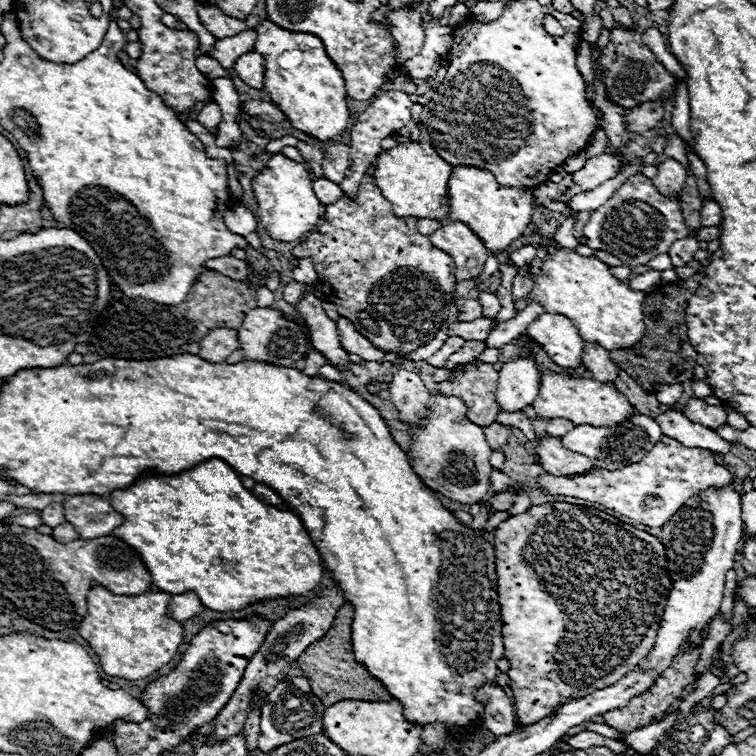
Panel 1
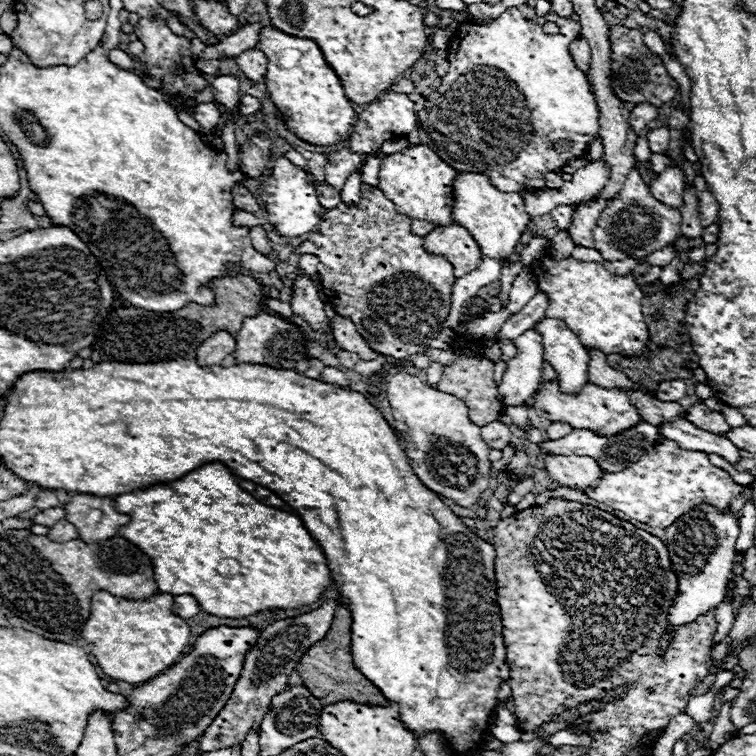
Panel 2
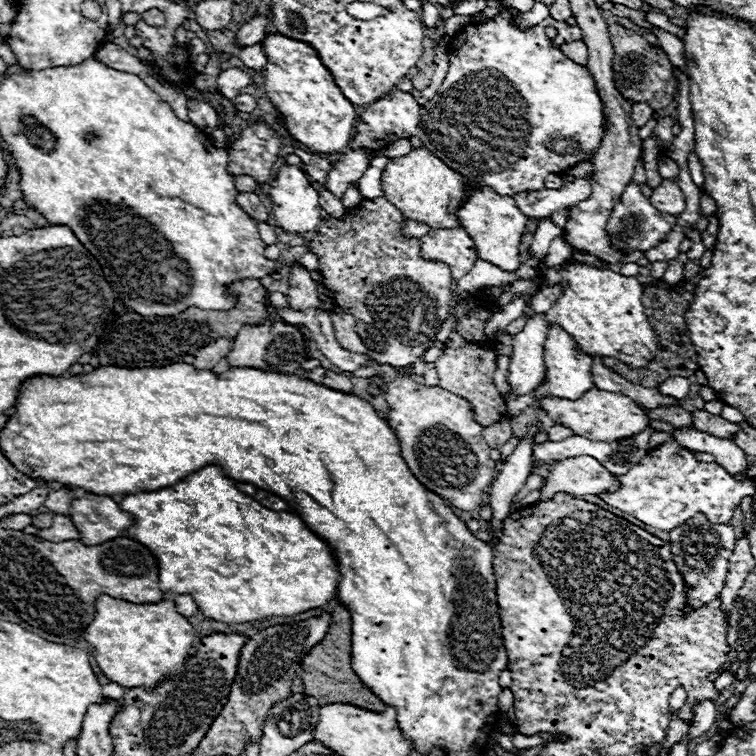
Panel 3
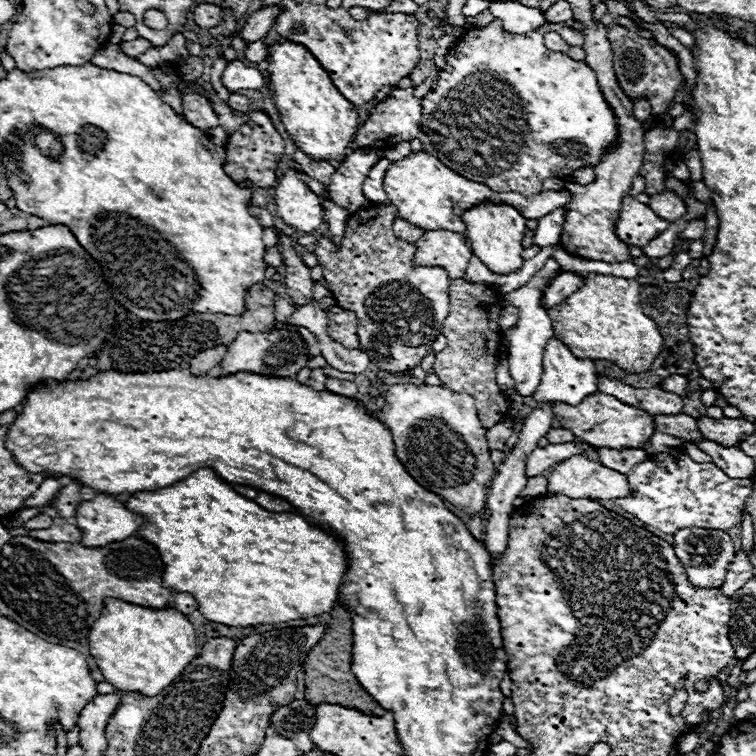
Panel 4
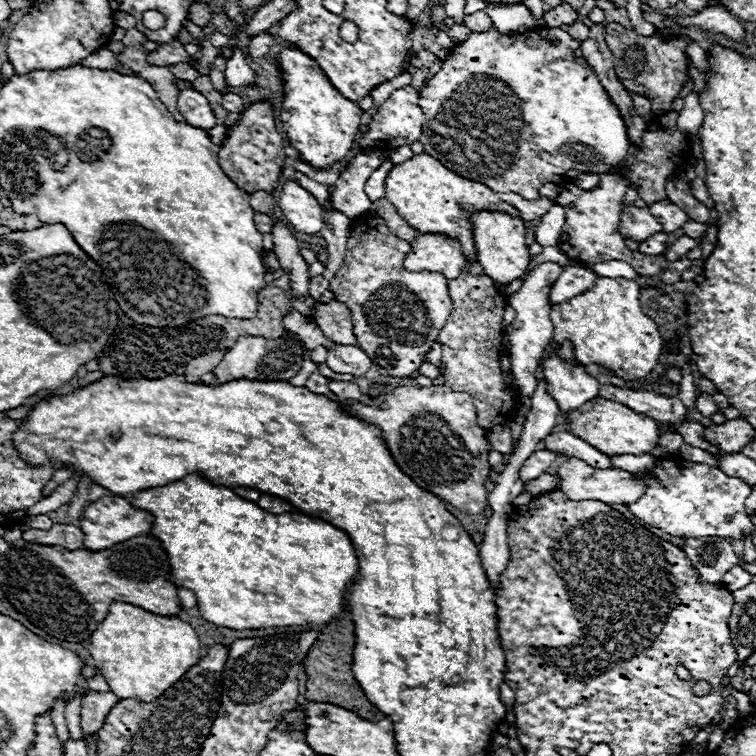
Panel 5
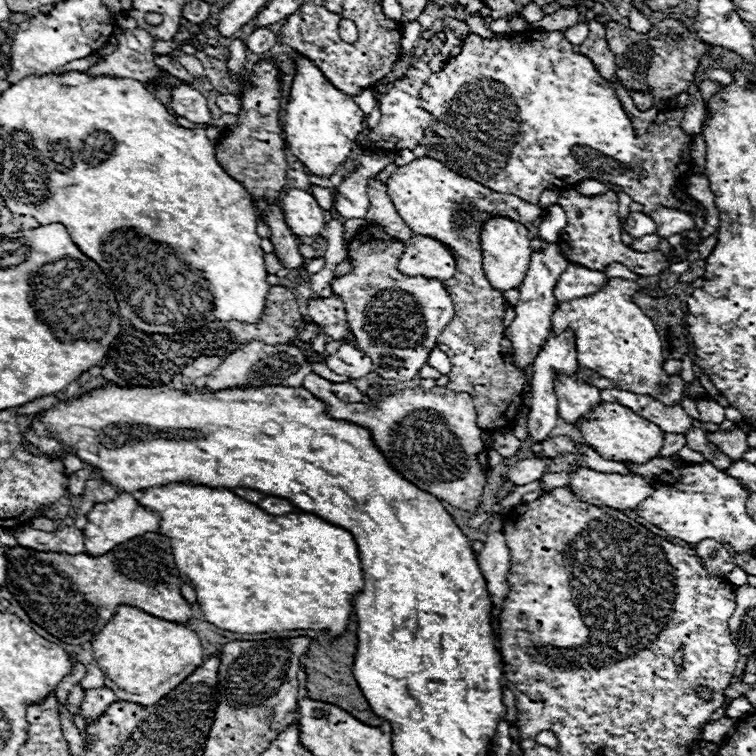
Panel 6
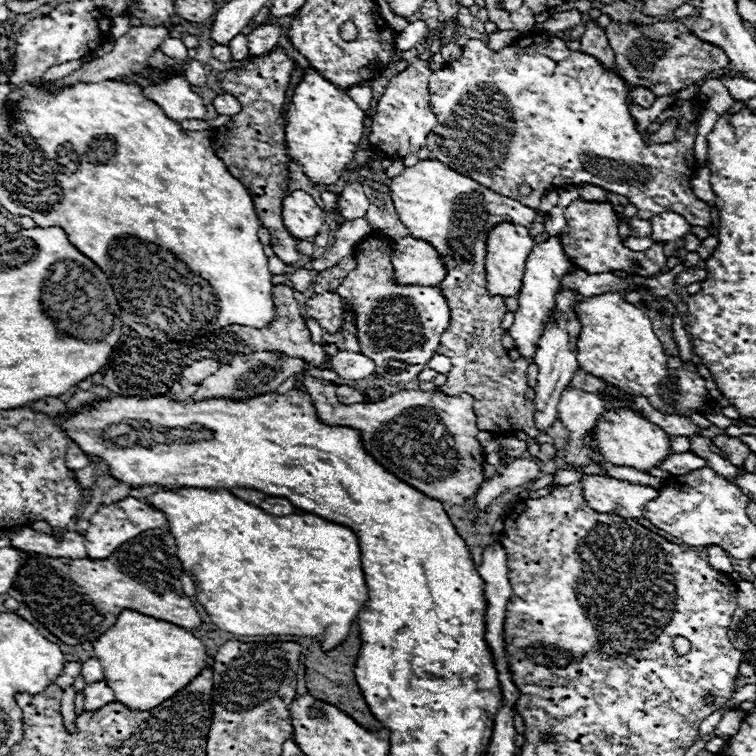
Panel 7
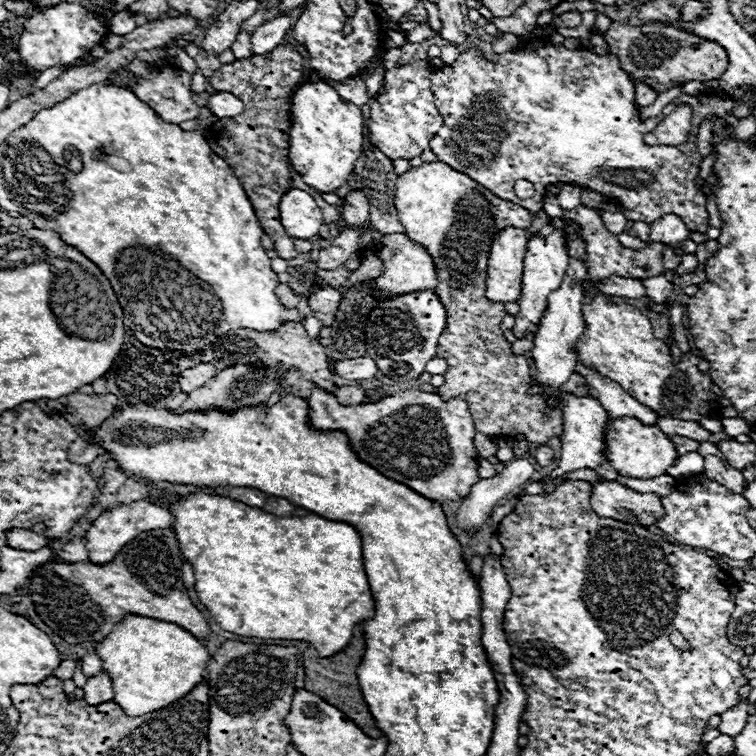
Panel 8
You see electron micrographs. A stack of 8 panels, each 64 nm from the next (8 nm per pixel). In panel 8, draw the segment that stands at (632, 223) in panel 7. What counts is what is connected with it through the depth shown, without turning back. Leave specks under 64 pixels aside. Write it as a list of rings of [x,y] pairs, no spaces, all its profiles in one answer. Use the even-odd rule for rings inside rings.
[[[634,222],[632,228],[628,230],[628,234],[630,234],[630,236],[636,236],[636,238],[640,238],[640,240],[644,240],[644,242],[648,242],[650,226],[648,226],[646,222]]]

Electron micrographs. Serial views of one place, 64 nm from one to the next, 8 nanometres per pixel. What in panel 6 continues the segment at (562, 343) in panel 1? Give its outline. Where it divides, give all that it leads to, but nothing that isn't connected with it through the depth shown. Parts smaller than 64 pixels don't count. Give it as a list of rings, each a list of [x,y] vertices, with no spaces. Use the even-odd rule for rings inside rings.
[[[576,374],[556,376],[554,390],[558,396],[560,418],[564,418],[568,424],[574,424],[590,408],[600,404],[600,390],[596,386],[580,380]]]

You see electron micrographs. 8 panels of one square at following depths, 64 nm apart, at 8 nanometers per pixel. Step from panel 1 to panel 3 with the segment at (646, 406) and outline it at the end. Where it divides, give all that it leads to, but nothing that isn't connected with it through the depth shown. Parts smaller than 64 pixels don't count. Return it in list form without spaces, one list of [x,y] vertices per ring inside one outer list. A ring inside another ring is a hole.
[[[660,406],[656,410],[644,408],[648,422],[658,432],[672,432],[682,426],[692,426],[692,416],[682,406]]]

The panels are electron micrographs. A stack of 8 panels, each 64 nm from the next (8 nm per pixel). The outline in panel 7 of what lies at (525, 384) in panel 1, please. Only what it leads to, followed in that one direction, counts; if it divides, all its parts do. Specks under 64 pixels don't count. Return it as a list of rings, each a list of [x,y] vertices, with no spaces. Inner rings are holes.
[[[558,236],[548,238],[542,244],[534,244],[532,252],[528,254],[526,272],[524,272],[524,278],[522,278],[522,290],[520,290],[520,296],[518,296],[520,304],[518,304],[518,310],[514,312],[516,314],[514,324],[508,328],[508,334],[514,338],[514,344],[520,352],[520,356],[526,358],[526,360],[530,360],[536,352],[536,344],[542,336],[542,330],[544,330],[546,322],[550,320],[552,310],[554,310],[554,296],[560,288],[560,280],[570,270],[570,266],[572,266],[572,262],[564,254]]]

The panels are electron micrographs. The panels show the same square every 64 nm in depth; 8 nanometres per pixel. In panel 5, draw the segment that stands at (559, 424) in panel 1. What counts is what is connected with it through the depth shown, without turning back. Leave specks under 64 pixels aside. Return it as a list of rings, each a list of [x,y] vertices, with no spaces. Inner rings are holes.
[[[552,432],[548,438],[544,438],[544,442],[548,450],[560,450],[566,452],[566,456],[576,456],[584,462],[594,462],[596,458],[596,448],[570,432]]]

